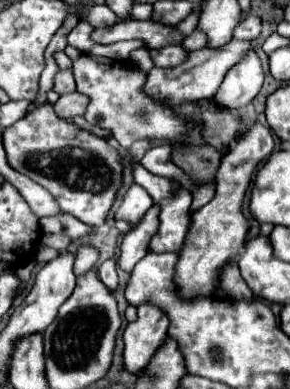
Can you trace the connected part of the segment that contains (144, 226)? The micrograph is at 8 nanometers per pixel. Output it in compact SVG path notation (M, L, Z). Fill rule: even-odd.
M152 205L148 209L148 215L144 215L144 219L140 219L140 223L124 235L122 241L122 255L120 255L120 267L124 271L132 271L134 265L150 251L150 239L158 233L158 225L160 225L160 205Z

